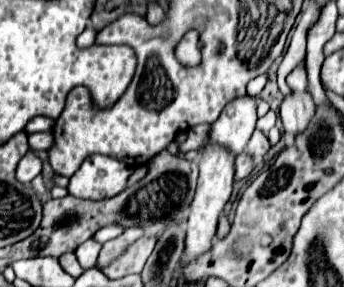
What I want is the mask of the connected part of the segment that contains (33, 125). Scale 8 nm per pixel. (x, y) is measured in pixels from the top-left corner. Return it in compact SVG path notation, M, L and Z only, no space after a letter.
M36 117L36 119L32 119L32 121L30 121L30 125L26 125L26 127L24 127L24 133L28 135L28 133L36 133L36 131L50 131L50 129L52 129L52 125L54 125L54 121L52 121L52 119Z

